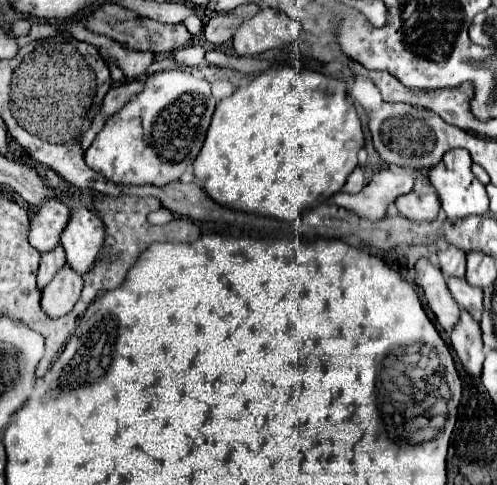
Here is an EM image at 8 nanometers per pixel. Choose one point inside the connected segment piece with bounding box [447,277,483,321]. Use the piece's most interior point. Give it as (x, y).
(471, 298)

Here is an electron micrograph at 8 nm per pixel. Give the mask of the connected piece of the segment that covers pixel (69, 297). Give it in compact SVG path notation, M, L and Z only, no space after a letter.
M65 263L65 267L61 267L61 271L57 271L53 281L43 291L43 299L41 299L43 311L49 317L67 315L73 309L73 305L77 303L81 289L83 289L83 277L77 275L77 271L73 271Z

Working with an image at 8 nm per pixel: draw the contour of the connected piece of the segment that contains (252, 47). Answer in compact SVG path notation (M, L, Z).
M273 7L261 9L257 15L241 23L233 35L237 55L257 55L283 43L295 41L301 25Z

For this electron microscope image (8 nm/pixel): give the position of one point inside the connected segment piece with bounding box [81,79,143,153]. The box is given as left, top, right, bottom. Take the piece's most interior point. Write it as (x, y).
(119, 94)

